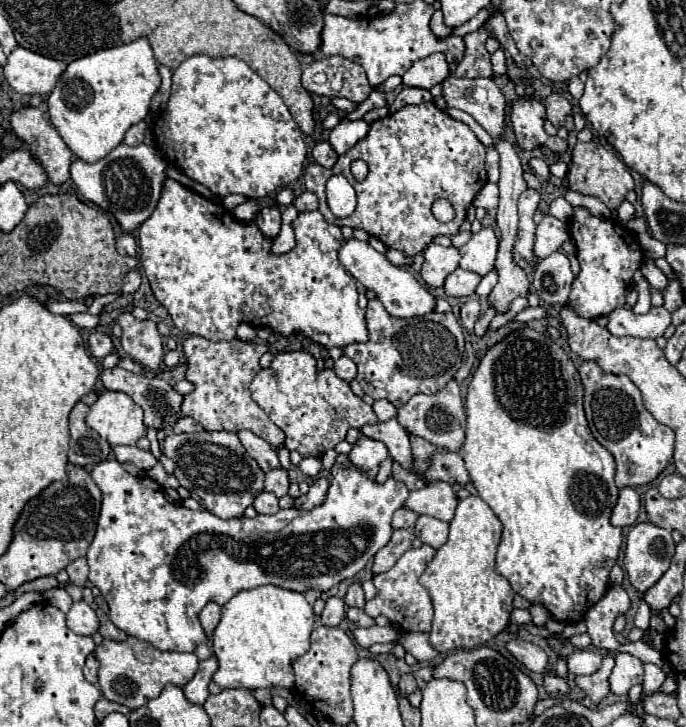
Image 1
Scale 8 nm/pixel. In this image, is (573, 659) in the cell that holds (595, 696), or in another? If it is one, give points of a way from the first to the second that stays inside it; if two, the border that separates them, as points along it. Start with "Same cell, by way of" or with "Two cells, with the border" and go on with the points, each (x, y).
Two cells, with the border (577, 678), (594, 674), (596, 670), (599, 670), (600, 666), (602, 665), (603, 654)

